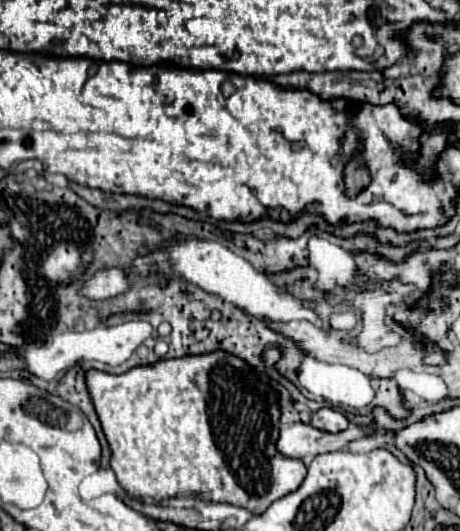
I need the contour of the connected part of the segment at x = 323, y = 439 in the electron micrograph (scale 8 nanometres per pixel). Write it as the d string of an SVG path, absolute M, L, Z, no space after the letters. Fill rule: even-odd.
M293 423L293 425L281 425L279 439L277 439L277 449L283 457L289 459L303 459L307 455L317 457L323 453L339 451L347 441L357 439L361 435L371 435L373 431L369 427L357 427L349 425L347 431L343 433L323 433L311 425L305 423Z

